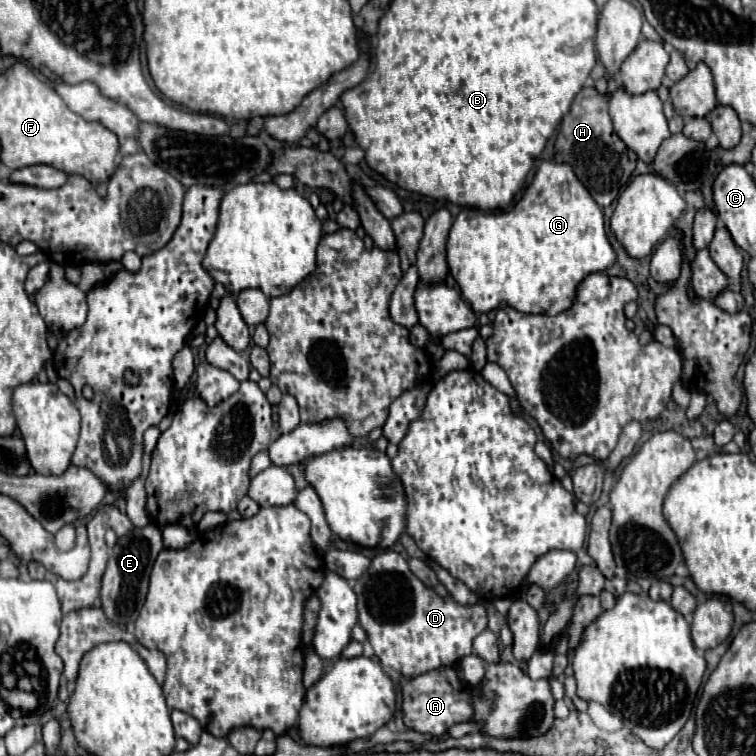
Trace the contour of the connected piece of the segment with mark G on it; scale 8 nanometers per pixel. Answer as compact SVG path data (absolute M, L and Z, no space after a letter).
M547 160L539 164L533 182L511 210L483 212L477 208L463 208L451 226L446 252L449 272L475 312L489 312L499 304L509 304L523 314L555 316L571 306L575 290L587 274L603 272L615 264L615 252L605 234L601 208L577 180L571 166Z

